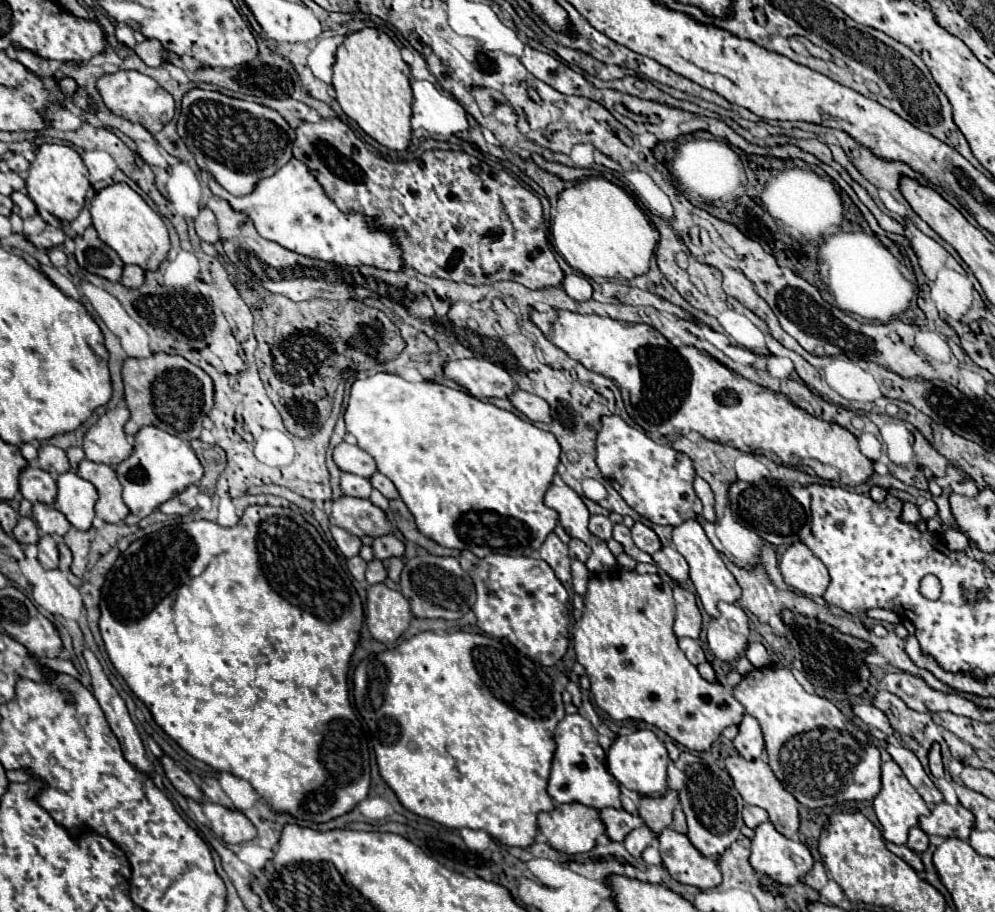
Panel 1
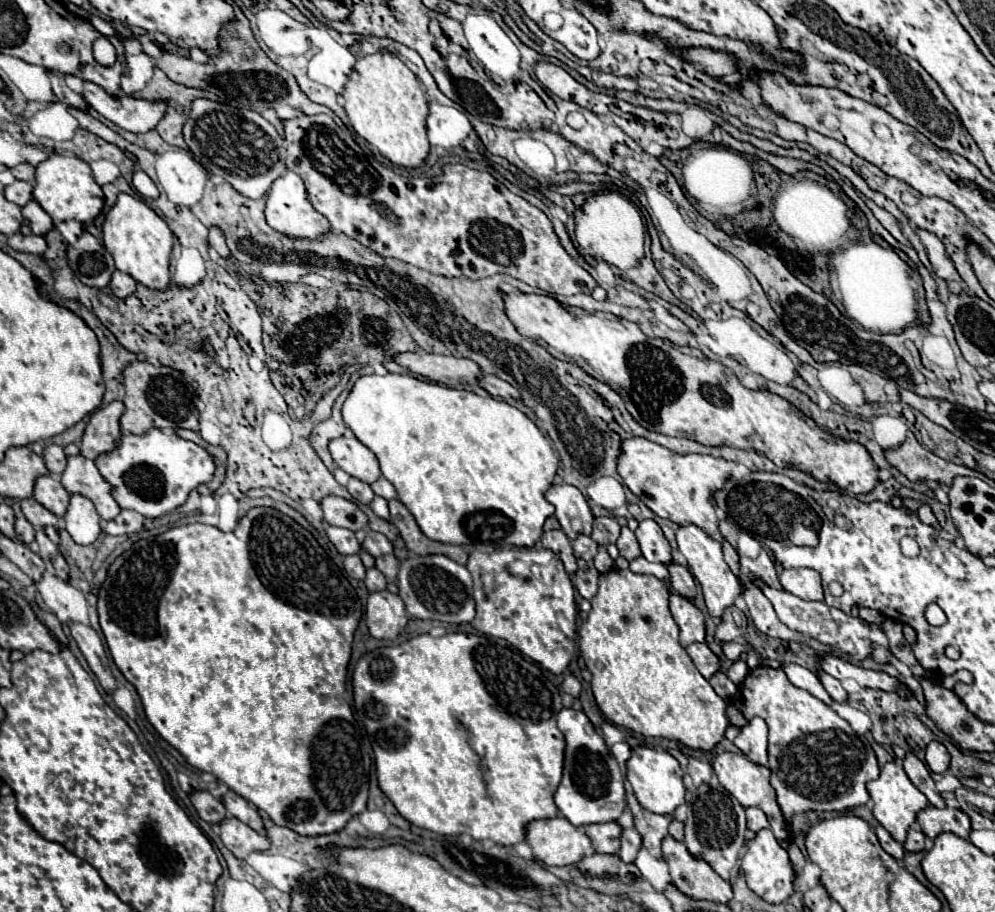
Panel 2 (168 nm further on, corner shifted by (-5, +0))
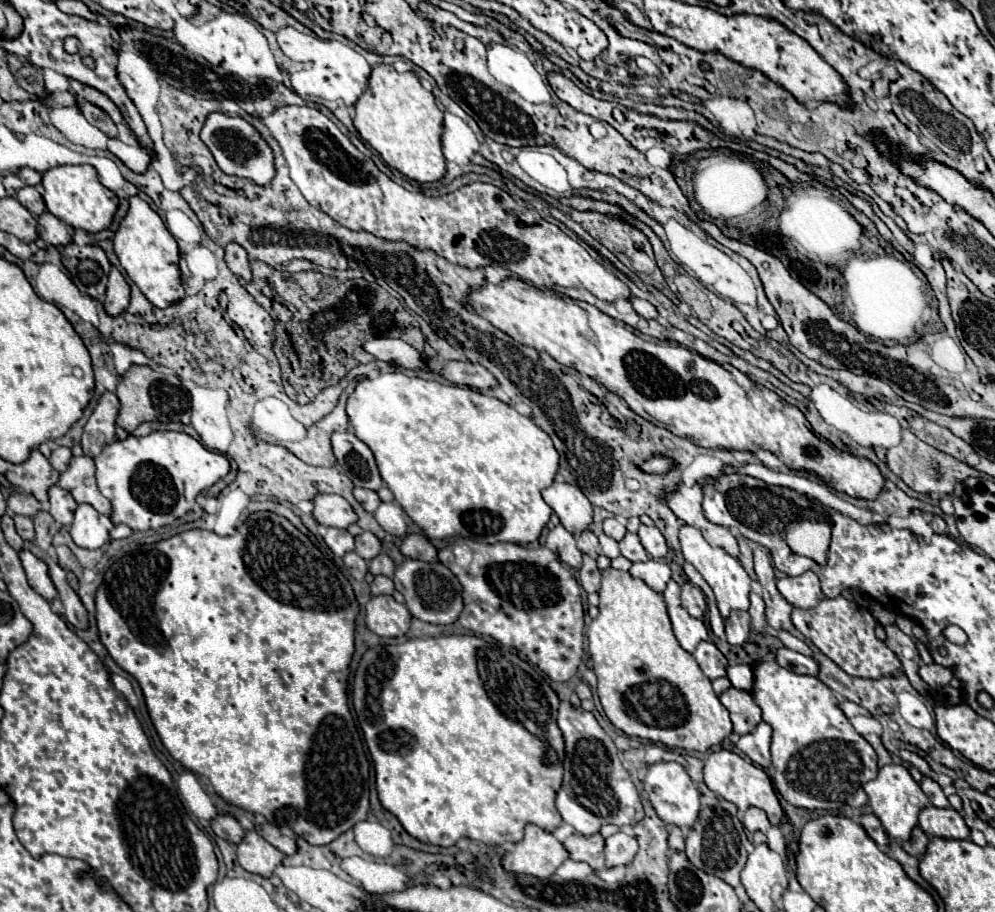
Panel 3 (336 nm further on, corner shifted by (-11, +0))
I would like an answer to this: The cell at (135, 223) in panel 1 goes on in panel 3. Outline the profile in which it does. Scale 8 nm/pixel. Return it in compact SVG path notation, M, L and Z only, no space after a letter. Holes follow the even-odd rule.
M130 198L130 208L126 216L122 218L114 238L114 252L124 266L126 274L134 284L142 290L142 294L158 308L166 308L174 302L180 302L184 298L184 290L180 286L180 270L178 270L178 244L174 236L166 230L162 218L140 198Z

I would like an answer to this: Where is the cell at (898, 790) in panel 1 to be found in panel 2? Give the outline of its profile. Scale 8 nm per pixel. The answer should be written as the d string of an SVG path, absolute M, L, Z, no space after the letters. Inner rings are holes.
M900 760L886 762L880 768L880 776L876 780L868 782L868 794L870 794L872 802L874 802L874 808L872 808L874 818L890 832L890 836L896 842L904 842L906 840L906 832L916 822L916 814L928 806L926 796L910 782L910 778L906 776Z

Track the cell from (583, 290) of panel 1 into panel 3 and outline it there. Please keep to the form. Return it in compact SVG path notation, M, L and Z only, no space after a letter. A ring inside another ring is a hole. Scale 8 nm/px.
M632 298L632 300L628 300L630 304L632 304L632 308L640 314L640 316L644 316L644 318L658 318L658 312L656 312L656 308L650 304L650 302L646 302L646 300L642 300L642 298Z

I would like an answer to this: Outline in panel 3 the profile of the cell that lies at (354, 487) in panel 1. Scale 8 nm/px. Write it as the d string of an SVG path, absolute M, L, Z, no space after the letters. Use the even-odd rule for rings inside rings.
M354 488L354 498L368 510L368 512L374 512L378 506L380 506L380 498L374 490L368 490L368 488Z

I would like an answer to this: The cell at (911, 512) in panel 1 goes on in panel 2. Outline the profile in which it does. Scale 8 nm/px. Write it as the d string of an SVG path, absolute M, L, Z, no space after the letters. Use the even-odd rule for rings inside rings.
M922 504L918 508L918 518L920 518L922 524L928 524L928 526L938 528L938 520L936 520L936 516L934 516L934 512L932 512L932 508L928 504Z

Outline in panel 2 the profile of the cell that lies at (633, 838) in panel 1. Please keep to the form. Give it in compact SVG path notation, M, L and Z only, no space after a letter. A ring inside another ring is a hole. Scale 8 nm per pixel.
M628 828L628 830L622 830L620 834L620 850L616 852L616 856L622 860L622 862L632 862L640 850L640 844L642 844L642 838L638 836L638 832L634 832L634 828Z

